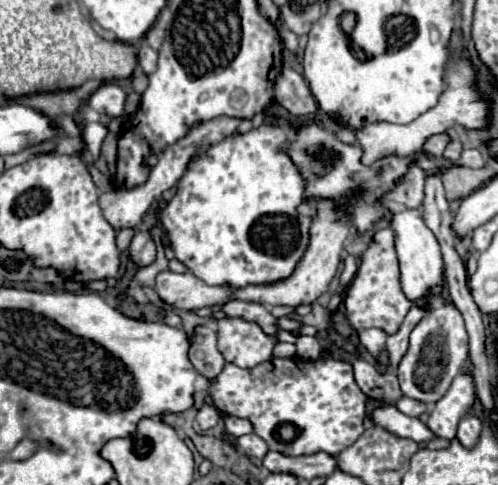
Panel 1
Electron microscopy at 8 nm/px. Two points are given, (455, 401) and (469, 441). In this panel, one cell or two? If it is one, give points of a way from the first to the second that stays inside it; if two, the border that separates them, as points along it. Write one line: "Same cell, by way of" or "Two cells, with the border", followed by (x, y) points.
Two cells, with the border (455, 438), (459, 423), (465, 417), (468, 417), (469, 415), (475, 413)

